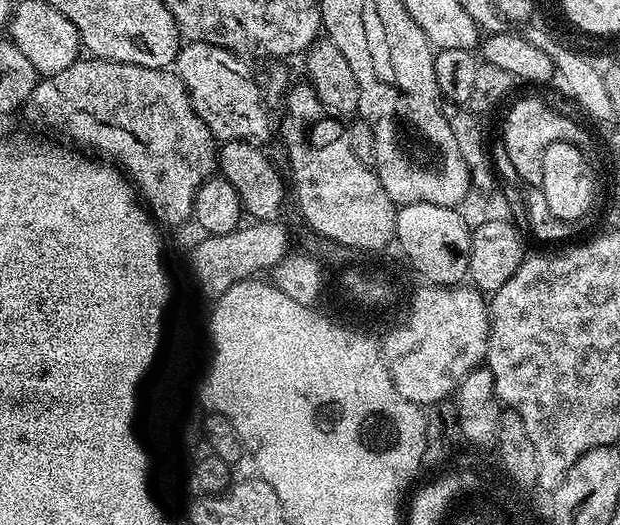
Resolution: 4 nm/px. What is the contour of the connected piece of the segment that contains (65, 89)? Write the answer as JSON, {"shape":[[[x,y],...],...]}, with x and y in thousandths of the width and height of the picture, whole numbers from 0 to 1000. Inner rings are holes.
{"shape":[[[129,109],[123,112],[118,124],[111,124],[111,131],[98,131],[98,139],[65,149],[55,173],[50,177],[47,204],[56,210],[56,219],[63,225],[66,240],[77,242],[79,248],[90,250],[92,255],[103,257],[108,265],[116,265],[116,269],[108,269],[119,274],[123,282],[139,284],[142,290],[161,288],[161,291],[166,293],[161,297],[165,297],[168,305],[177,307],[184,316],[194,320],[198,331],[203,333],[206,343],[215,350],[223,377],[234,389],[235,400],[242,404],[265,434],[268,434],[266,430],[289,432],[300,417],[306,419],[310,415],[315,398],[315,370],[318,368],[318,360],[329,345],[342,339],[344,328],[350,318],[350,267],[331,238],[331,230],[324,230],[324,223],[318,223],[318,215],[311,208],[308,187],[298,170],[298,162],[289,152],[289,145],[282,141],[281,133],[276,131],[208,124],[206,120],[190,120],[189,116],[156,112],[152,109]]]}

